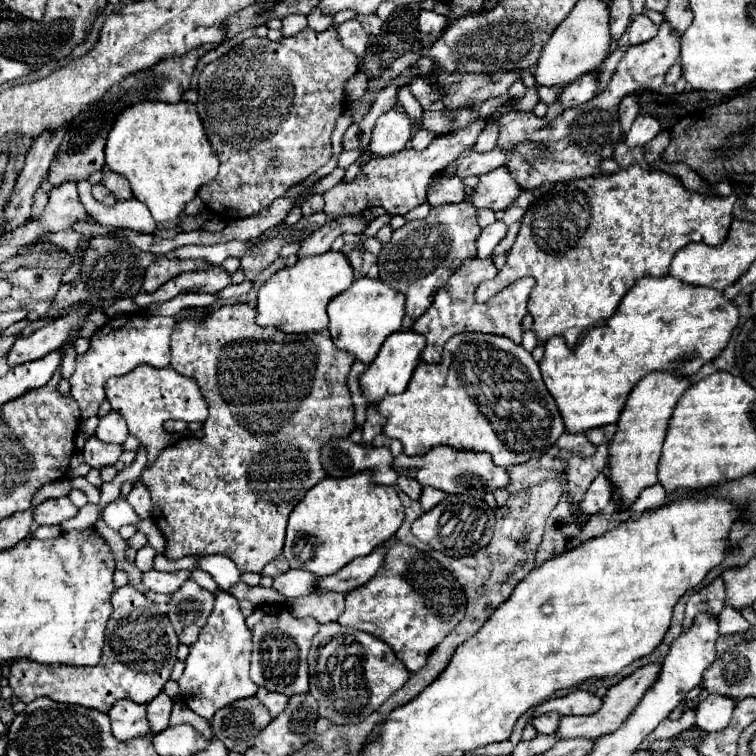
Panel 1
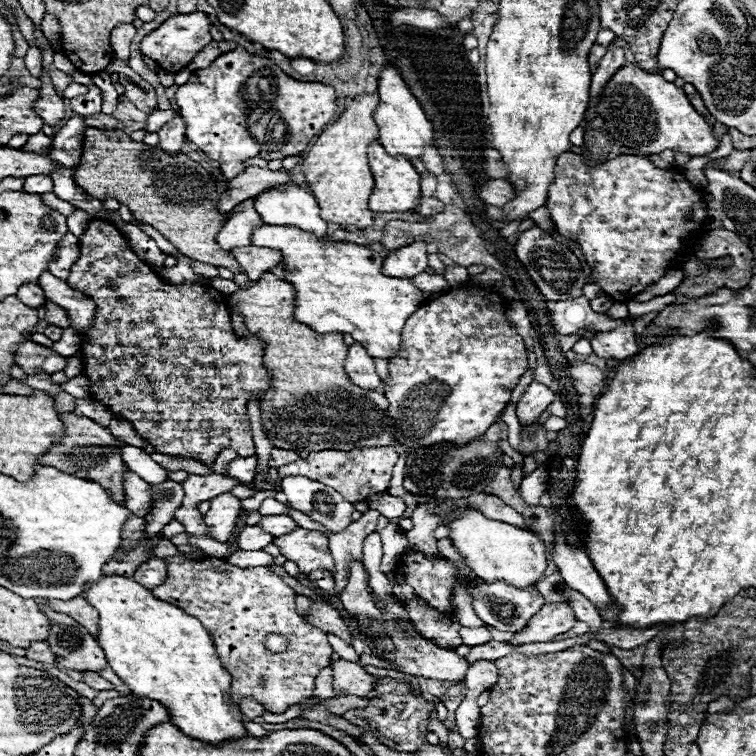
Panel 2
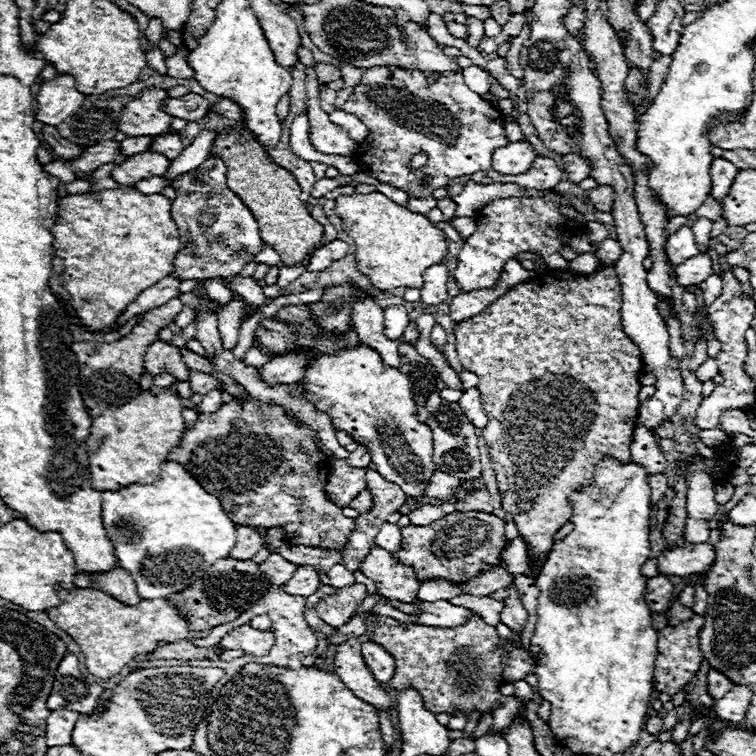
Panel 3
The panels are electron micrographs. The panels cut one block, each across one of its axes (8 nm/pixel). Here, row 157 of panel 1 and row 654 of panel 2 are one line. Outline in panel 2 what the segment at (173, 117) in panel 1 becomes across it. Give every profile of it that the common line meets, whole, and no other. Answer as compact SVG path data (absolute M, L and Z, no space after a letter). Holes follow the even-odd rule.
M102 576L98 582L86 584L82 596L100 614L98 620L98 644L102 646L110 668L128 684L136 696L158 700L170 710L172 722L188 736L204 740L208 744L220 744L230 738L242 738L248 732L242 726L240 708L230 704L230 676L224 672L222 662L214 650L212 638L206 628L184 610L170 602L156 600L152 592L132 578L124 576Z

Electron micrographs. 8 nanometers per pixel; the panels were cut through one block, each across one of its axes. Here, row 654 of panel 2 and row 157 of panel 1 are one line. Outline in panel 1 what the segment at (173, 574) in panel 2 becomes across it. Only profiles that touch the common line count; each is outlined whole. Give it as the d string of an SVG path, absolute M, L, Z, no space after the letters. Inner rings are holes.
M332 24L328 30L324 32L314 32L312 28L304 28L300 30L296 36L282 36L278 42L270 42L268 38L260 38L260 36L250 36L248 40L244 40L242 44L234 46L228 54L224 54L222 58L210 62L202 74L200 74L200 88L198 88L198 114L200 114L200 120L206 128L206 134L212 142L212 148L214 152L218 154L220 158L220 172L218 176L202 186L200 190L200 198L204 200L206 208L208 210L214 210L214 214L222 216L222 218L228 218L228 220L238 220L238 218L248 218L248 216L256 216L256 212L268 208L276 198L282 198L286 194L288 188L304 182L310 174L314 174L318 168L322 168L330 158L332 158L332 144L330 144L330 136L332 136L332 130L336 126L336 120L338 116L344 112L344 84L348 78L352 78L354 74L358 72L358 60L356 56L352 56L352 52L348 52L348 48L344 48L340 44L340 38L336 36L336 24Z

